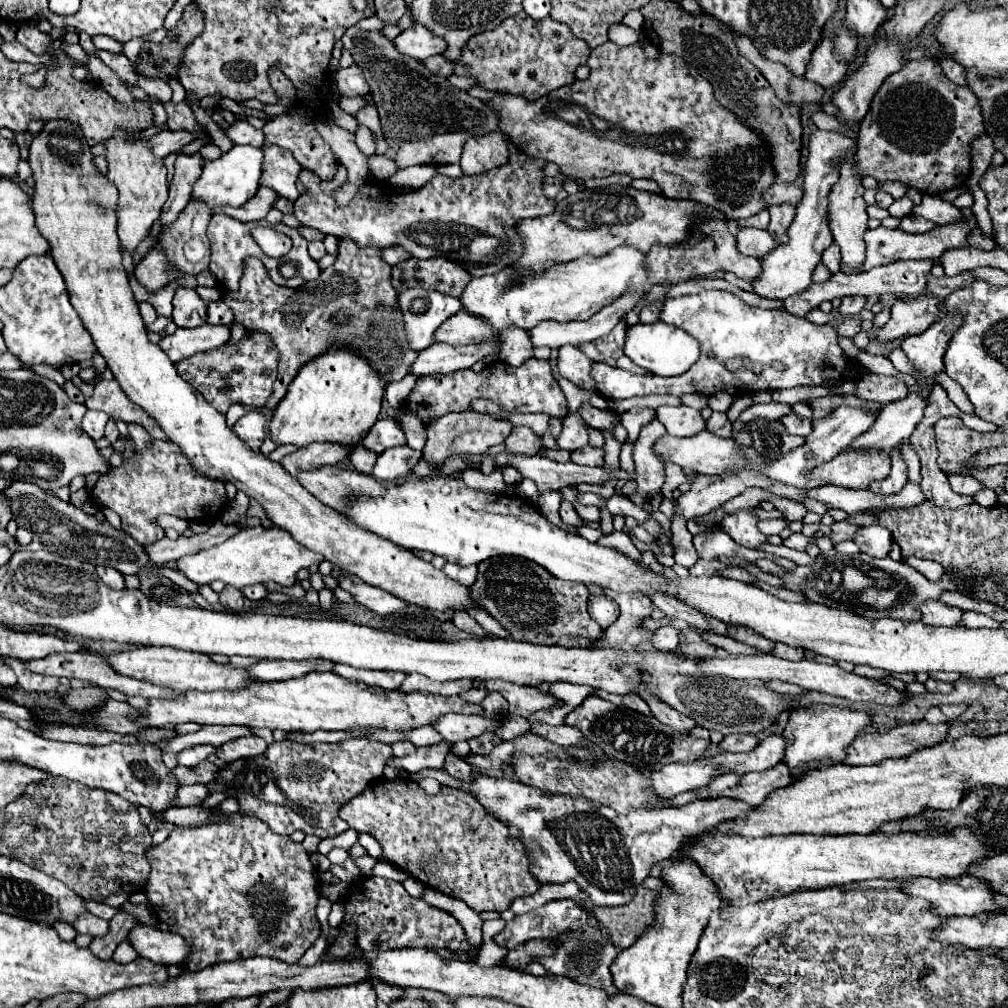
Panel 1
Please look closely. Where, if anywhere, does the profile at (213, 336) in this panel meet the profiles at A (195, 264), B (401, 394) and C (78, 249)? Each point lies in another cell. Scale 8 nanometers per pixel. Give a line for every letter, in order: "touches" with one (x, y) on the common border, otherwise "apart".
A: apart
B: apart
C: touches (164, 353)

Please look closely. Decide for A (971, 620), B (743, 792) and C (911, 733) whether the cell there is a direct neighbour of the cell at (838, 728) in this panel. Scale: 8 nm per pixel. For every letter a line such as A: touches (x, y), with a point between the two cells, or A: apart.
A: apart
B: touches (787, 767)
C: touches (850, 744)

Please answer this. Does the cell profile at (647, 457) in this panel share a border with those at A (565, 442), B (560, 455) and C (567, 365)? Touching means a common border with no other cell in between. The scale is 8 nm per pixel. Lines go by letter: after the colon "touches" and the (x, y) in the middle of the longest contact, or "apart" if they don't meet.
A: apart
B: apart
C: apart

